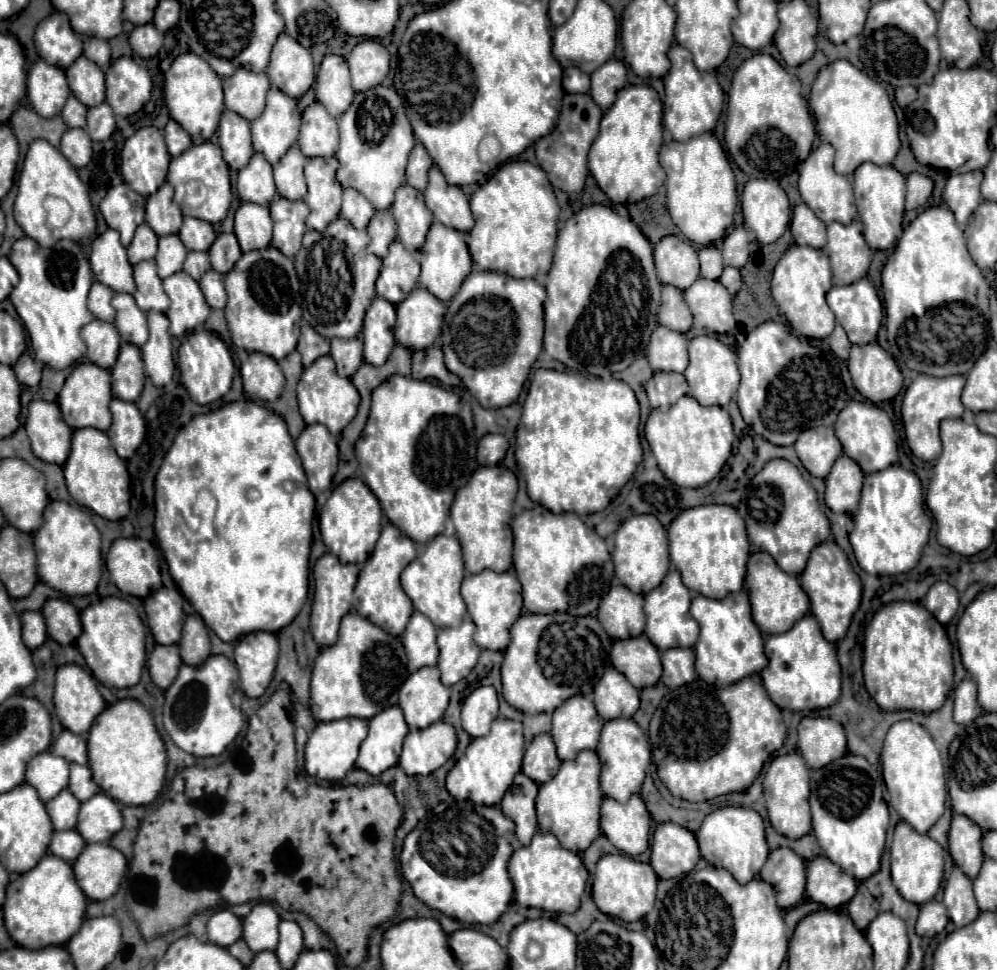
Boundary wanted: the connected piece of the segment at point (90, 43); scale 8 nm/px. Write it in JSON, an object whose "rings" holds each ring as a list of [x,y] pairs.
{"rings":[[[83,37],[83,43],[85,43],[83,55],[87,59],[91,59],[93,63],[97,63],[99,67],[107,67],[111,63],[111,49],[109,49],[107,41],[93,39],[93,37]]]}

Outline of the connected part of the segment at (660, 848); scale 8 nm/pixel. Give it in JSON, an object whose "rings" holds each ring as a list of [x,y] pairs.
{"rings":[[[661,823],[653,833],[651,867],[659,879],[673,879],[689,873],[699,861],[695,835],[675,823]]]}

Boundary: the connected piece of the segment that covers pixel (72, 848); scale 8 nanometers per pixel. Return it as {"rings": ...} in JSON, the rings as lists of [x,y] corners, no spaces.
{"rings":[[[73,829],[73,831],[55,831],[53,833],[53,843],[49,845],[49,851],[69,863],[73,863],[79,853],[83,851],[85,841],[81,839],[81,835]]]}

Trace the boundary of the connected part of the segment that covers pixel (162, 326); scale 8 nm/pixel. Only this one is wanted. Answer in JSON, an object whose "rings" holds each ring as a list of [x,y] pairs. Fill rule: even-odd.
{"rings":[[[149,311],[147,321],[149,321],[149,341],[145,343],[145,347],[141,347],[145,375],[153,381],[155,387],[165,387],[167,383],[171,383],[175,373],[169,319],[165,317],[165,313]]]}

